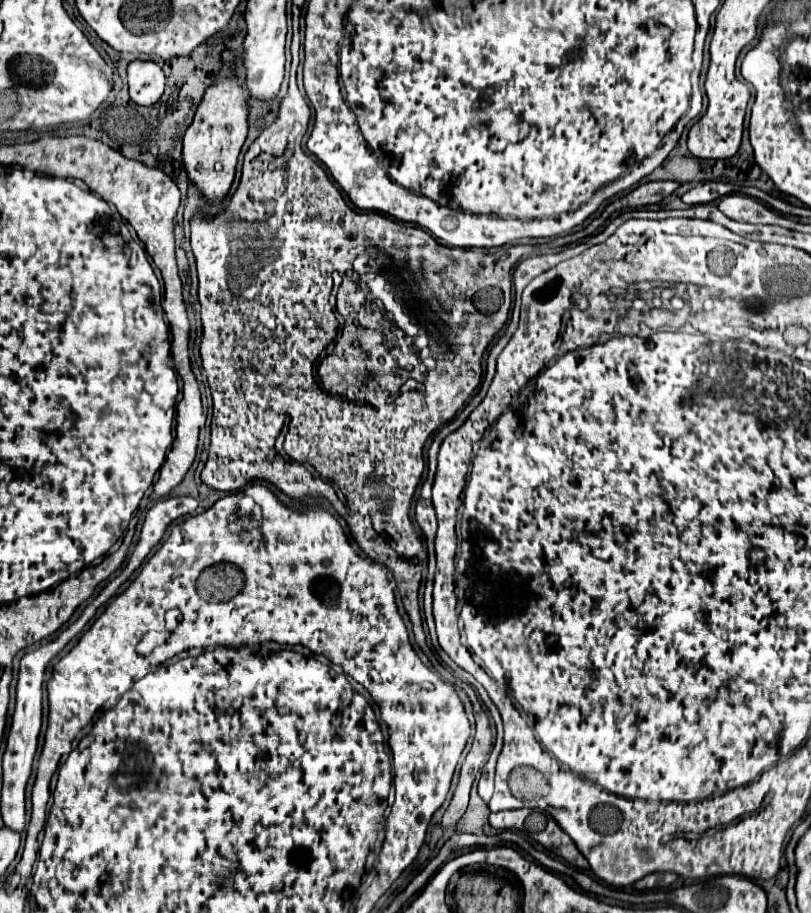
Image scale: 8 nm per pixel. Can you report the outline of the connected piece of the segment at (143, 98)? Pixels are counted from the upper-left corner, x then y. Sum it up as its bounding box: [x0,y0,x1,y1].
[127,61,165,105]

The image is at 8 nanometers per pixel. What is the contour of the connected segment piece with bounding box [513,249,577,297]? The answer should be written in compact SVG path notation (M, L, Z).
M563 249L563 251L559 251L559 253L545 253L545 255L535 255L535 257L523 259L523 261L517 265L515 273L513 273L513 283L515 283L517 297L521 295L521 291L527 287L527 283L529 283L531 279L535 279L537 275L549 271L551 267L555 267L557 263L561 263L561 261L573 257L573 255L577 255L575 249Z

